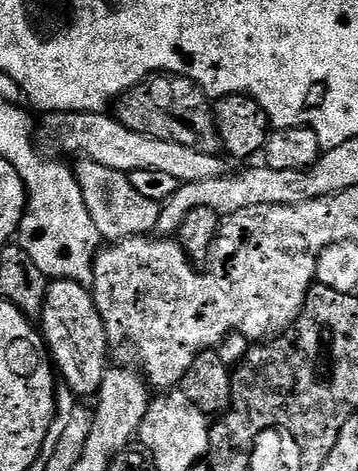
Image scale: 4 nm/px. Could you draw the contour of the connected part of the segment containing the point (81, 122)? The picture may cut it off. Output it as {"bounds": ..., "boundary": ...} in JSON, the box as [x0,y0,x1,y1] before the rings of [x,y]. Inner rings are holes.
{"bounds":[45,112,228,184],"boundary":[[[50,112],[45,115],[45,118],[47,128],[54,133],[55,140],[68,153],[78,154],[77,156],[82,158],[90,158],[93,162],[104,164],[106,168],[116,168],[125,174],[131,174],[137,170],[168,172],[171,176],[176,176],[176,180],[181,184],[196,180],[222,178],[228,173],[225,157],[196,152],[196,148],[184,148],[184,144],[176,144],[168,140],[144,136],[140,132],[132,132],[132,128],[124,128],[124,124],[120,124],[117,118],[106,112],[100,114]]]}

